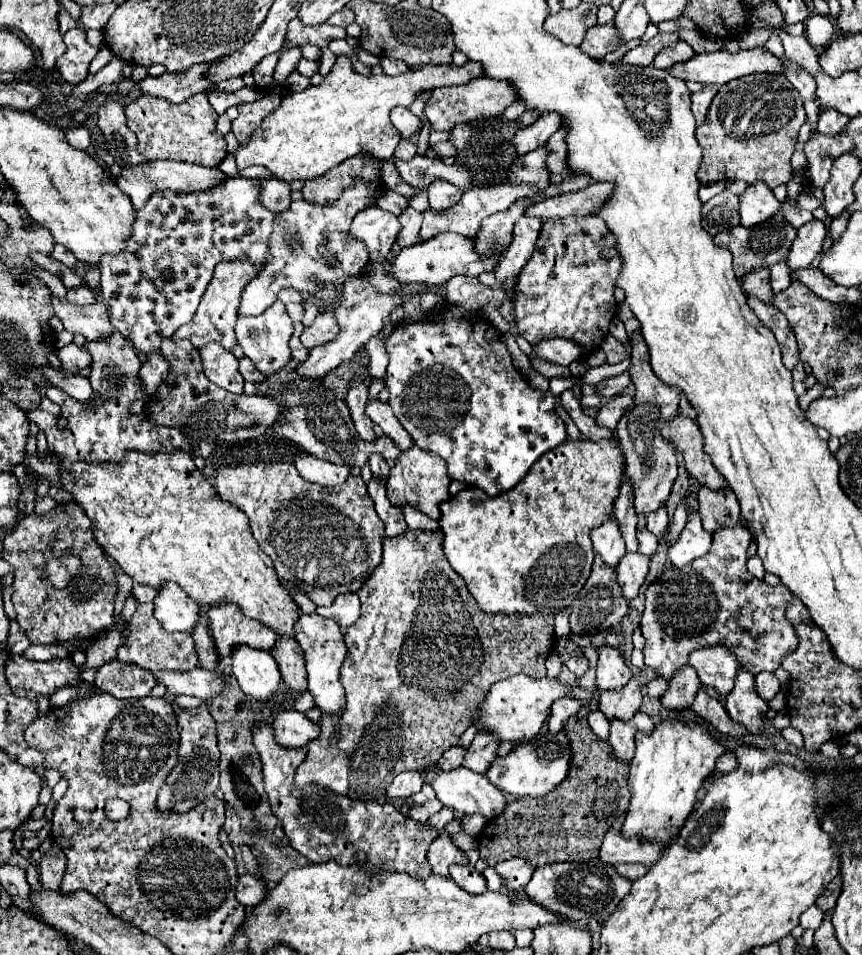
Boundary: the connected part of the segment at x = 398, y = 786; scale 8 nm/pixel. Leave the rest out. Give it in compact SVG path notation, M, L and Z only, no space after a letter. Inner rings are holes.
M400 772L394 782L390 784L390 788L386 790L386 798L388 800L402 800L402 798L410 798L412 794L420 792L422 788L422 772Z

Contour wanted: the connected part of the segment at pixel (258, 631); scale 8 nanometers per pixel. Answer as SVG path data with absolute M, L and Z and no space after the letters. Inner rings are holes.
M232 602L216 604L208 610L210 632L216 640L220 656L228 656L234 644L246 644L258 650L270 650L276 642L276 634L258 620L250 620Z

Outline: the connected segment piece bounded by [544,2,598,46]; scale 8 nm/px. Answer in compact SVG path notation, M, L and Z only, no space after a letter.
M582 2L578 8L570 12L558 12L554 16L546 18L546 32L560 38L564 44L580 46L586 34L586 28L592 28L596 24L596 12L598 8L594 4Z

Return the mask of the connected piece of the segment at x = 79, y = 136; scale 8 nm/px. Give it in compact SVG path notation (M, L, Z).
M84 126L66 130L66 140L68 140L74 148L78 148L78 150L90 150L90 146L94 144L90 132L88 132Z

